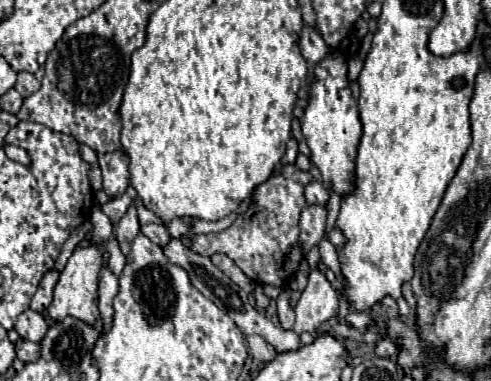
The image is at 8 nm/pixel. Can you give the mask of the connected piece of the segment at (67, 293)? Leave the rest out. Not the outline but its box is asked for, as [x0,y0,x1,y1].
[47,246,103,324]

